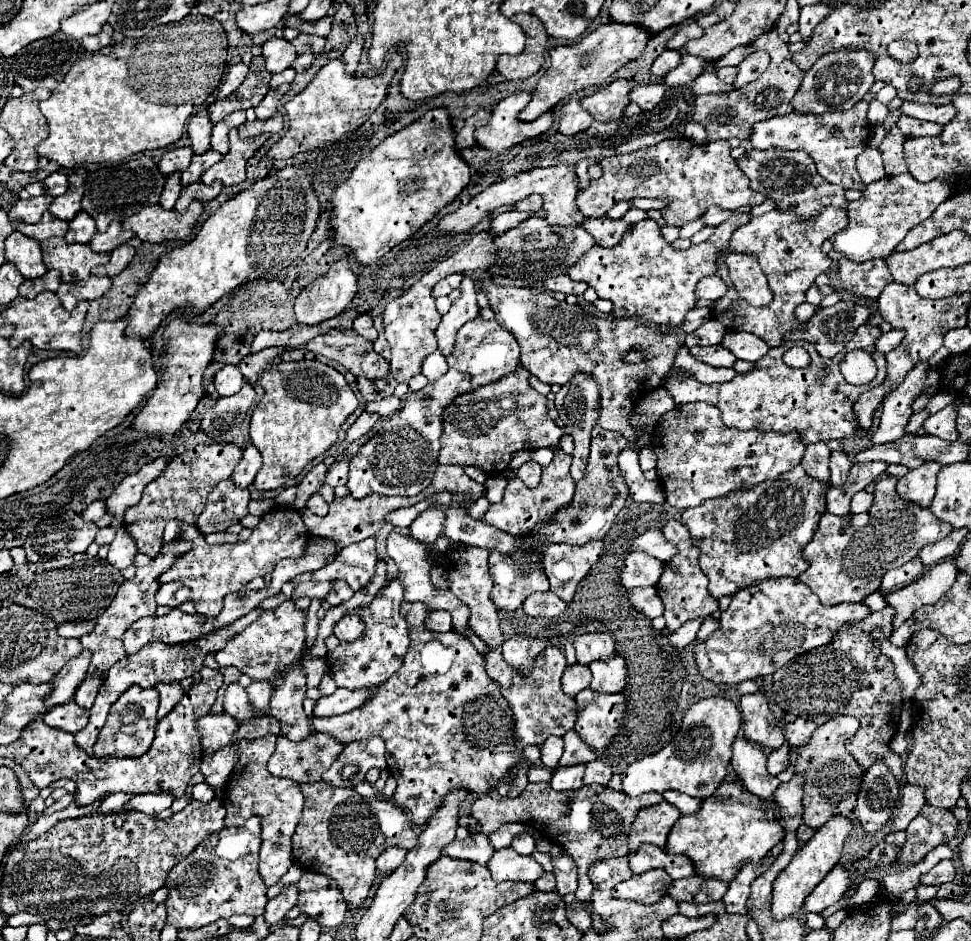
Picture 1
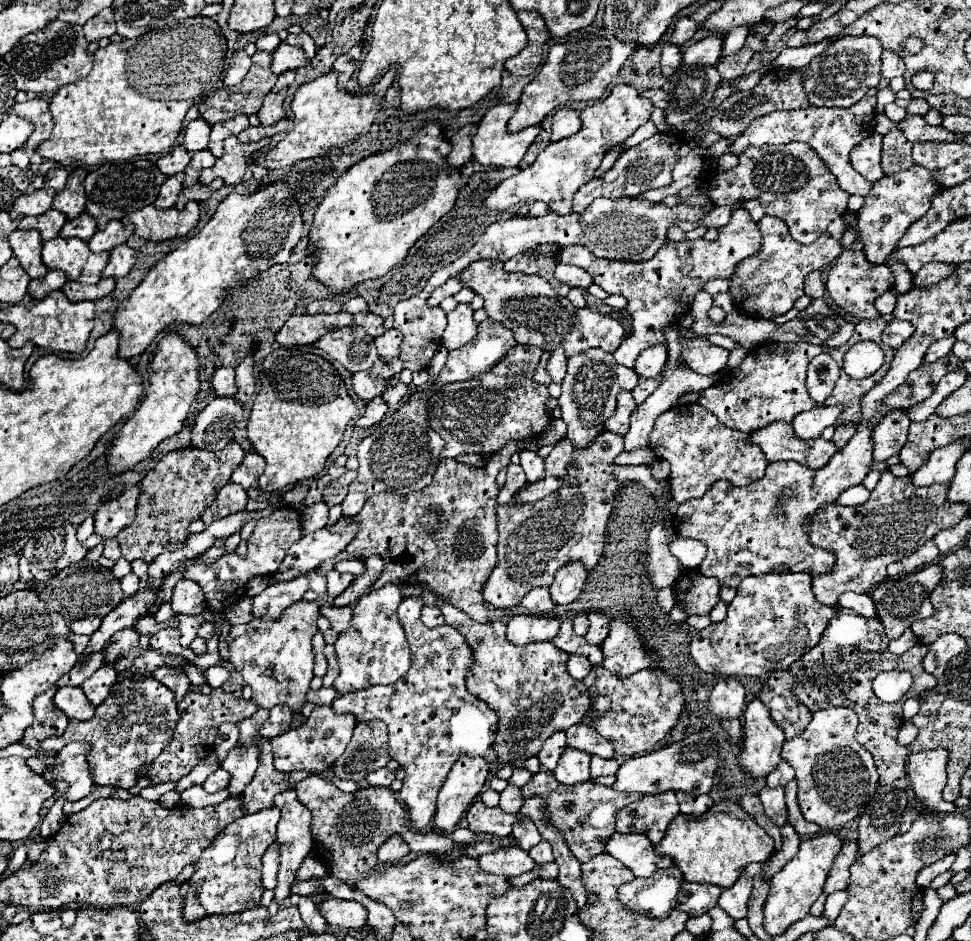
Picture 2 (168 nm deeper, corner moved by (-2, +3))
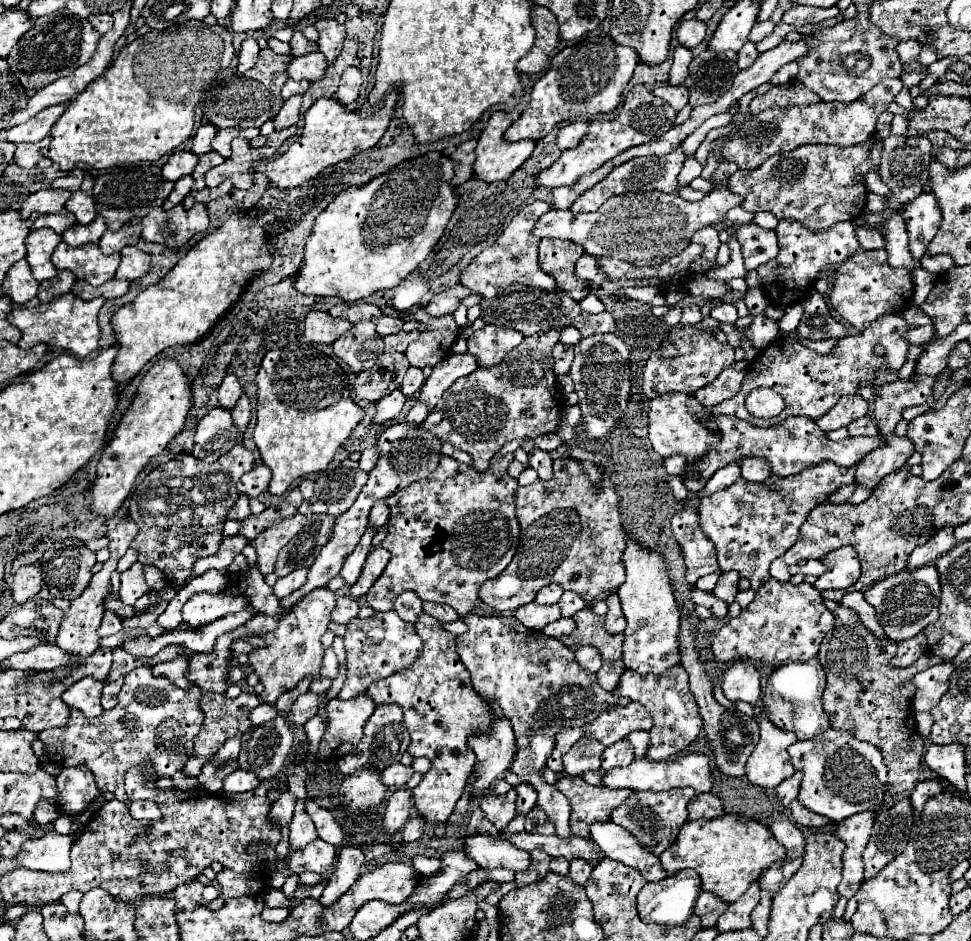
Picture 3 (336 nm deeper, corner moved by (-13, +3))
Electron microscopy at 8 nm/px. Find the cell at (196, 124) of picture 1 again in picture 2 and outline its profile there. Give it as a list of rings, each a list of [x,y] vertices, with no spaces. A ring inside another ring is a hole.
[[[203,118],[189,122],[185,130],[185,148],[189,152],[205,150],[209,146],[209,132],[211,132],[211,126]]]

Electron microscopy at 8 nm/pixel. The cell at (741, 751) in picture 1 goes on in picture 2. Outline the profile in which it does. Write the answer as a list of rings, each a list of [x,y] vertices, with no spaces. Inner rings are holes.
[[[763,788],[759,794],[763,804],[763,812],[771,818],[779,828],[787,824],[787,806],[785,806],[785,790],[783,788]]]

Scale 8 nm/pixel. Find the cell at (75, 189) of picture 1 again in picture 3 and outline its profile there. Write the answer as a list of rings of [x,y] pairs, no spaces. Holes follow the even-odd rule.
[[[86,174],[80,190],[76,190],[66,202],[66,210],[70,210],[76,216],[76,222],[80,222],[80,224],[90,224],[96,218],[92,186],[94,186],[94,178],[90,174]]]

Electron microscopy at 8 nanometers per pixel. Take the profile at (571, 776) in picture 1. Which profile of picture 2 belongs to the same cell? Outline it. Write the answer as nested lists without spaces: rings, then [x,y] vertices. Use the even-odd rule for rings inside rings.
[[[567,746],[559,758],[557,768],[553,770],[553,776],[557,778],[557,782],[569,784],[569,786],[577,784],[577,782],[585,782],[591,778],[589,760],[591,760],[589,752]]]

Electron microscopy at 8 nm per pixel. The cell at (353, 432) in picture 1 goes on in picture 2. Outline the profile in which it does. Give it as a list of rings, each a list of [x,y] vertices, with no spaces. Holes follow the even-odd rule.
[[[381,396],[373,398],[373,400],[369,400],[369,402],[367,402],[365,414],[363,414],[361,418],[357,418],[357,420],[355,420],[355,424],[357,424],[359,428],[369,428],[369,426],[377,424],[377,422],[385,416],[387,408],[389,408],[389,406],[383,402],[383,398],[381,398]]]

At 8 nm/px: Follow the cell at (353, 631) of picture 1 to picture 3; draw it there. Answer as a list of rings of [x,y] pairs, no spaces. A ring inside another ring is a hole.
[[[338,596],[336,598],[336,608],[332,612],[332,622],[336,624],[348,624],[352,618],[358,616],[358,602],[350,596]]]

